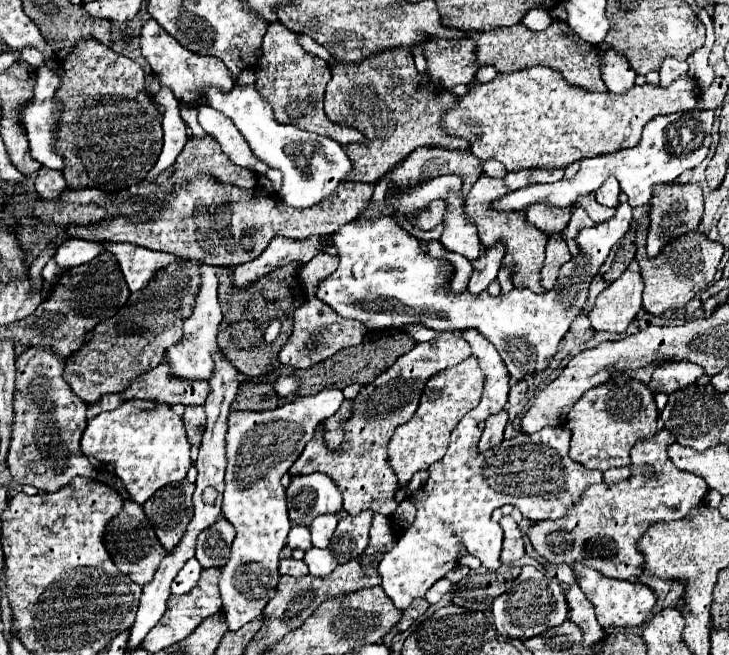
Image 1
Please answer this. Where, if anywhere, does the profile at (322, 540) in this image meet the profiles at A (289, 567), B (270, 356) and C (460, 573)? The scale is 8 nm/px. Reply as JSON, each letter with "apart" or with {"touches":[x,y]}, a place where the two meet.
{"A":"apart","B":"apart","C":"apart"}

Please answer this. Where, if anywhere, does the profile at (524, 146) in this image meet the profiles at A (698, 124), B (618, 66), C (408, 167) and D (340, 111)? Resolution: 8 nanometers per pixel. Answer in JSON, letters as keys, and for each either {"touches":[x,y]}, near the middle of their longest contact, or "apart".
{"A":{"touches":[641,134]},"B":{"touches":[619,93]},"C":{"touches":[474,154]},"D":{"touches":[446,132]}}

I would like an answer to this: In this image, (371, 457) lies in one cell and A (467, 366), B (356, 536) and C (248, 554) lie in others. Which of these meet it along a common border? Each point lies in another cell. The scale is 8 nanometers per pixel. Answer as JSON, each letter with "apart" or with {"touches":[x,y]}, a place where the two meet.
{"A":{"touches":[413,415]},"B":{"touches":[361,511]},"C":{"touches":[303,449]}}

